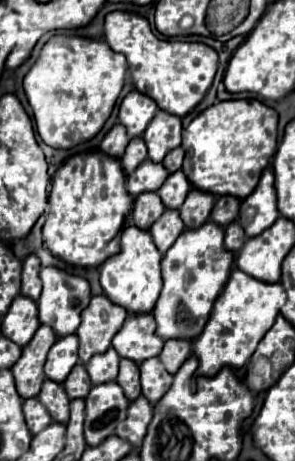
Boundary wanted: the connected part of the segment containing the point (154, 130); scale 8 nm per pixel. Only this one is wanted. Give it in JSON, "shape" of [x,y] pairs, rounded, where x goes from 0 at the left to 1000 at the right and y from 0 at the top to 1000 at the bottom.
{"shape":[[[532,241],[505,275],[485,289],[485,302],[505,323],[505,345],[539,354],[553,341],[614,315],[614,258],[566,241]]]}

